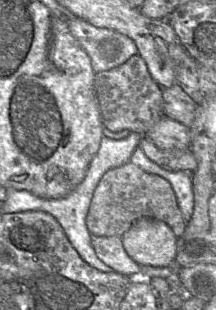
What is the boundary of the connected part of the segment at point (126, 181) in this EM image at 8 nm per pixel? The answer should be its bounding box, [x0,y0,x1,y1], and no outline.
[86,161,186,237]

